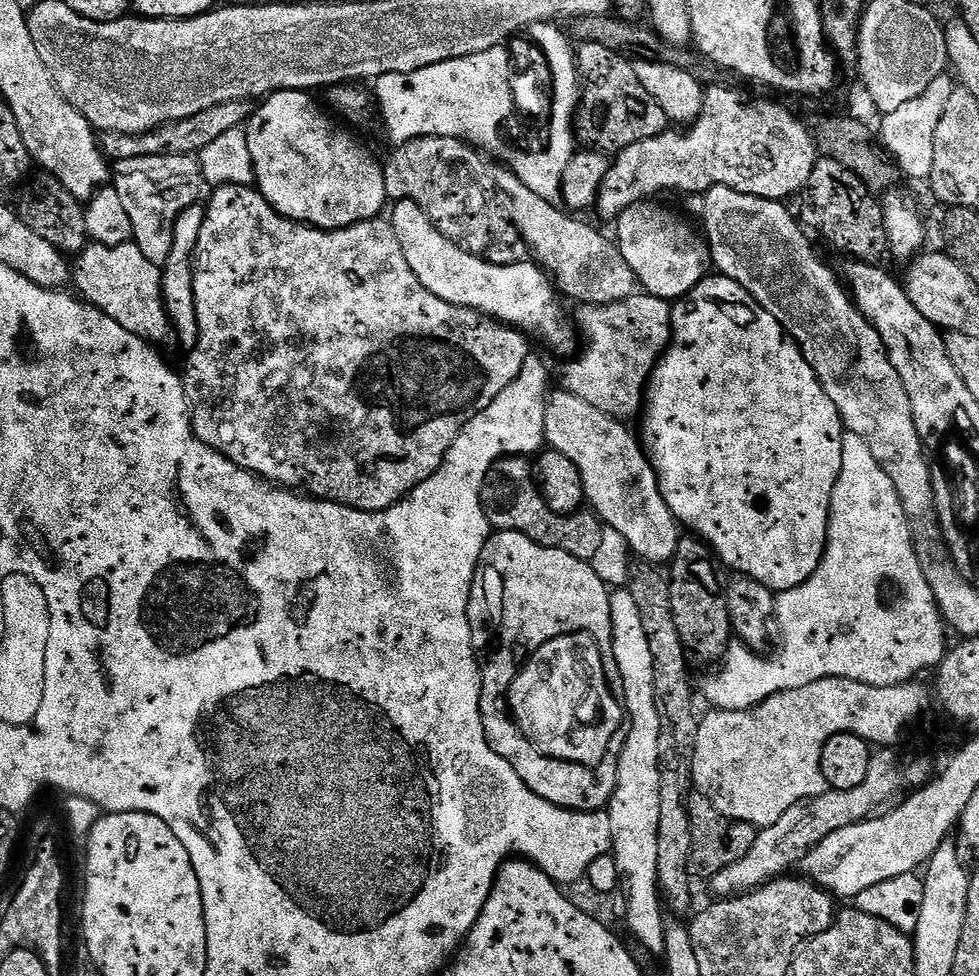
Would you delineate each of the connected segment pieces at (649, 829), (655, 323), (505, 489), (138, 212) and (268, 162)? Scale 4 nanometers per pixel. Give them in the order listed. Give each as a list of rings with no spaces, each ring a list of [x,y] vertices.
[[[616,590],[610,595],[614,662],[622,674],[622,697],[628,733],[618,762],[618,782],[606,809],[610,833],[610,852],[616,857],[624,892],[624,916],[632,936],[656,958],[664,954],[665,909],[662,907],[658,874],[659,760],[660,732],[658,706],[655,705],[653,655],[642,627],[641,615],[633,595]]]
[[[637,294],[617,304],[584,306],[579,311],[578,332],[579,335],[581,332],[588,336],[588,352],[582,353],[565,370],[563,391],[582,398],[582,402],[590,402],[590,406],[598,406],[598,410],[610,414],[616,420],[631,421],[631,416],[641,411],[646,399],[648,379],[672,338],[672,304],[657,296]]]
[[[506,456],[497,462],[486,474],[484,485],[480,491],[480,501],[484,507],[484,513],[489,525],[498,532],[517,532],[534,542],[538,542],[547,548],[554,550],[566,550],[566,554],[574,554],[574,558],[591,562],[594,559],[597,549],[601,546],[602,534],[605,525],[599,519],[583,520],[583,515],[573,514],[571,516],[559,516],[552,512],[550,506],[542,498],[539,488],[534,479],[534,468],[531,463],[527,464],[524,456]]]
[[[143,156],[118,160],[114,164],[114,186],[130,218],[132,240],[157,266],[164,266],[168,255],[174,252],[172,235],[176,220],[200,197],[202,175],[199,159],[191,156]]]
[[[307,91],[274,92],[259,105],[261,108],[257,107],[253,111],[246,131],[255,172],[255,187],[268,199],[274,211],[326,232],[377,219],[383,213],[380,211],[384,204],[389,203],[381,161],[376,161],[350,133],[343,132],[339,128],[341,125],[308,96],[311,95]]]

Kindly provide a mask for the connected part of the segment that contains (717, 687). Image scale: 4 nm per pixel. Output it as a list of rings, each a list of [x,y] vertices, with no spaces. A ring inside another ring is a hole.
[[[851,434],[845,435],[842,442],[842,470],[838,474],[838,482],[834,486],[834,494],[830,498],[830,518],[828,519],[828,541],[824,547],[824,557],[820,560],[818,570],[802,586],[791,588],[776,596],[776,614],[774,617],[775,627],[780,627],[780,636],[784,641],[780,644],[780,649],[773,656],[753,652],[745,644],[733,642],[728,645],[728,653],[724,655],[718,667],[704,680],[704,696],[709,700],[713,709],[722,712],[737,712],[738,710],[750,710],[756,708],[766,698],[770,698],[775,692],[785,692],[786,690],[798,690],[802,686],[810,686],[810,682],[818,682],[826,678],[843,678],[843,680],[853,680],[862,682],[871,688],[885,688],[886,686],[898,686],[906,684],[917,679],[919,672],[935,670],[939,668],[944,660],[944,654],[950,647],[948,641],[949,633],[946,631],[946,625],[943,616],[940,614],[940,607],[936,604],[934,590],[930,590],[930,582],[926,582],[926,574],[922,574],[920,559],[916,553],[916,546],[912,543],[912,527],[908,525],[906,514],[902,510],[902,502],[898,498],[898,490],[894,490],[894,482],[878,466],[878,458],[870,454],[870,446],[862,442],[862,438]],[[889,584],[894,591],[900,595],[900,604],[892,605],[884,601],[884,596],[880,593],[880,588]]]

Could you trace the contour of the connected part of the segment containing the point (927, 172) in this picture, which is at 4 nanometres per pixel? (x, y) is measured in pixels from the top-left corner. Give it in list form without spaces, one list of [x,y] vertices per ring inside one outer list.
[[[945,74],[934,78],[929,88],[918,98],[905,102],[899,110],[883,114],[878,136],[888,153],[892,155],[901,173],[912,180],[927,181],[934,170],[934,134],[938,131],[938,122],[942,122],[942,110],[946,110],[946,102],[950,99],[954,87],[951,75]]]

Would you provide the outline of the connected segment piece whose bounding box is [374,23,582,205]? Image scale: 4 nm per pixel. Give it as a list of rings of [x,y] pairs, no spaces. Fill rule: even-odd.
[[[555,23],[532,24],[532,32],[534,40],[543,45],[546,58],[552,61],[556,83],[553,102],[555,121],[550,125],[549,131],[552,133],[545,138],[544,145],[537,152],[519,148],[504,140],[512,128],[512,119],[515,121],[518,116],[508,85],[510,61],[507,47],[504,46],[482,50],[482,54],[470,54],[466,58],[431,64],[417,72],[391,72],[377,76],[374,81],[374,100],[378,105],[378,116],[380,112],[393,145],[406,144],[420,136],[463,140],[495,157],[520,179],[522,186],[534,190],[538,198],[546,198],[546,202],[559,205],[564,194],[564,171],[578,151],[574,117],[576,106],[580,103],[582,85],[576,70],[574,44],[566,35],[565,29]]]

